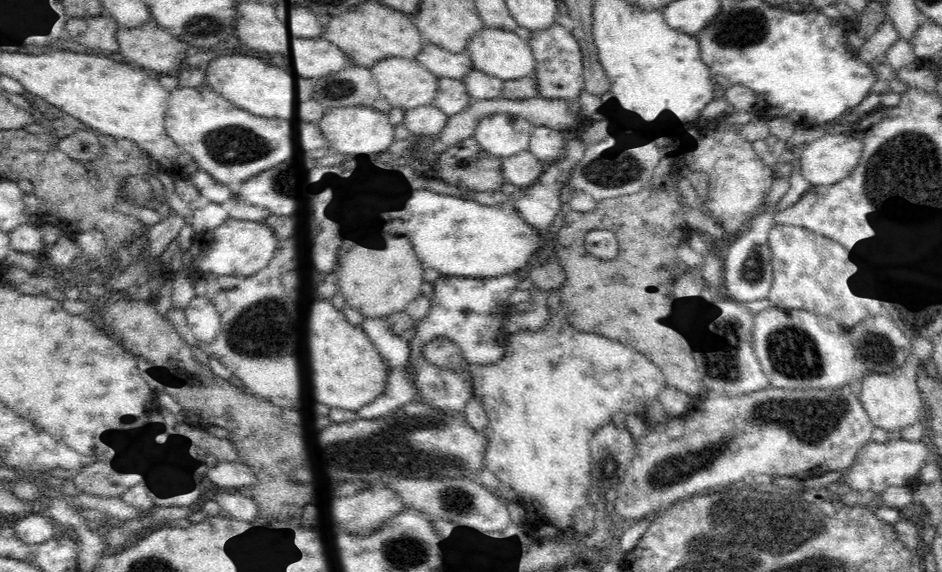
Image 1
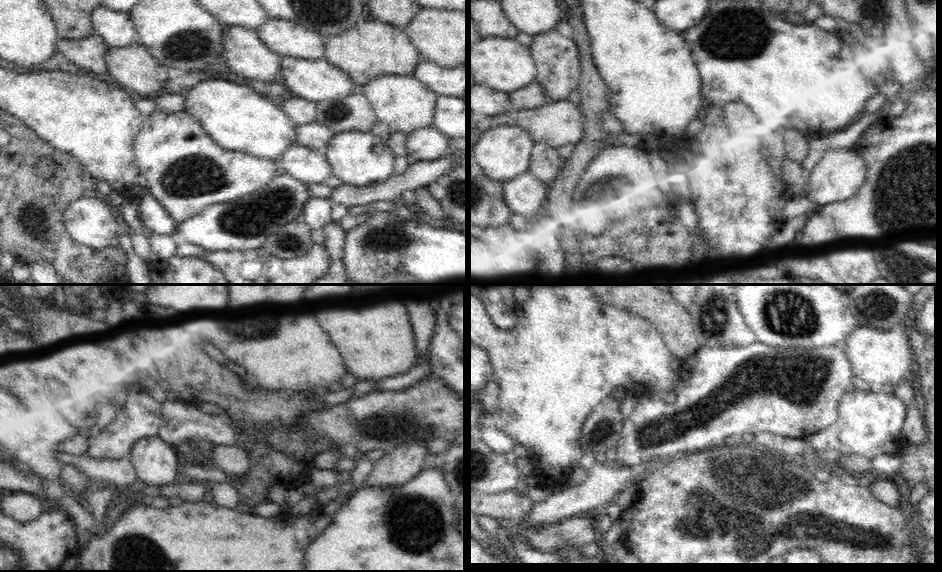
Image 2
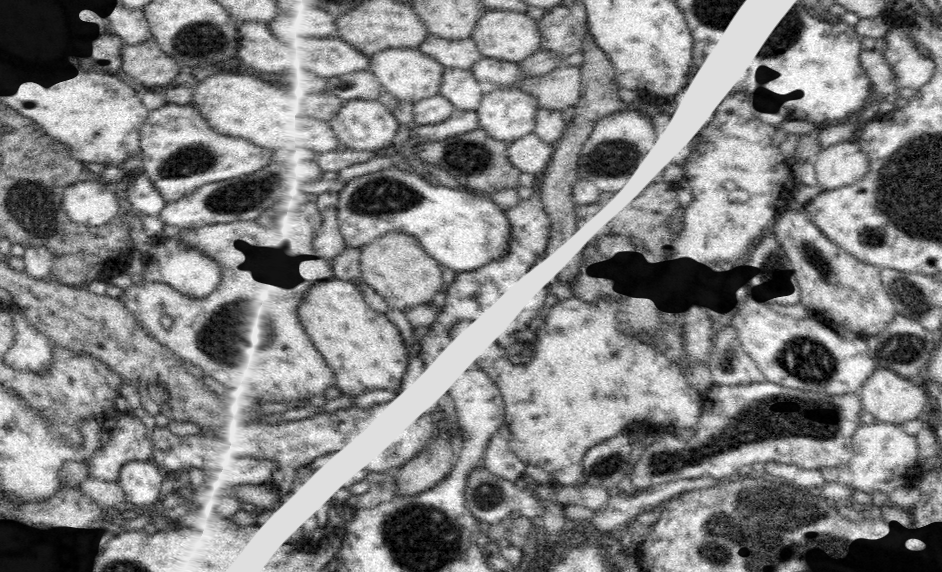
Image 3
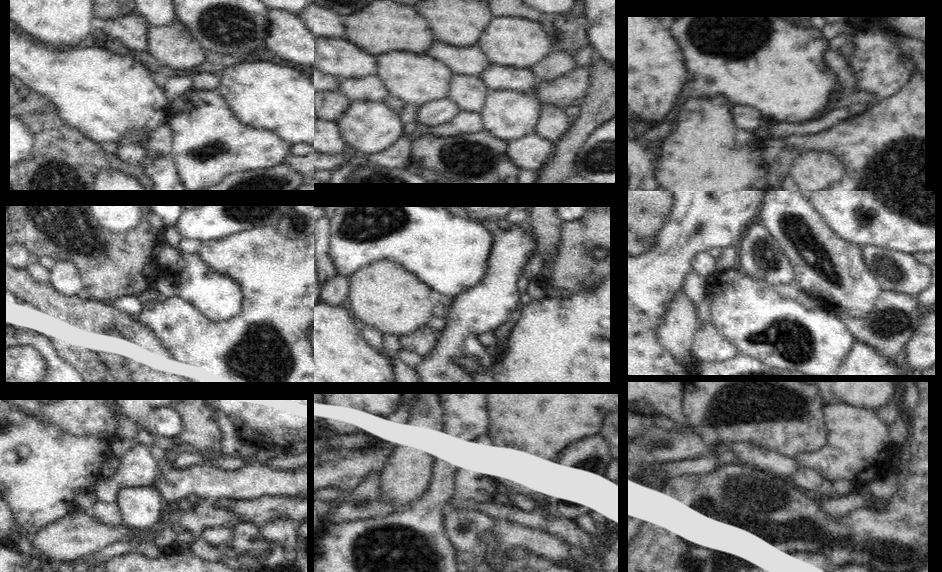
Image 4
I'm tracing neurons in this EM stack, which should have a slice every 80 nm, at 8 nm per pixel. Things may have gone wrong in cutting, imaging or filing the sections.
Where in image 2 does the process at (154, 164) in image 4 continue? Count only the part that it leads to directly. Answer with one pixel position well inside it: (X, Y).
(154, 217)

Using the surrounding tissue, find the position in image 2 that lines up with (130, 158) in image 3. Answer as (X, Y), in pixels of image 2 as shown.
(129, 173)

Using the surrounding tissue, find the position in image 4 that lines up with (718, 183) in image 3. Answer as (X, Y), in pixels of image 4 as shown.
(698, 190)

